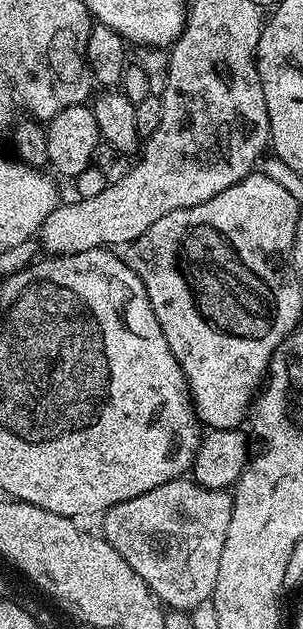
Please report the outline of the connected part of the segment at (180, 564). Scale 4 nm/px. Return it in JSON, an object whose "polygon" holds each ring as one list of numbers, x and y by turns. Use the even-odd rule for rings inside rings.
{"polygon":[[182,477,180,479,172,479,163,485,159,485,155,489,151,489,147,493,139,493,139,497,131,497,129,501,123,501,110,507,104,512,99,528,100,534,104,537,112,547,125,558,127,565,131,565,131,569,135,569,135,573,139,573,139,577,143,577,143,581,151,588,153,594,166,608,175,611,192,612,194,608,202,603,208,603,213,598,213,590,215,589,215,581,217,580,217,566,219,565,219,557,223,553,223,541,227,541,227,525,231,525,231,509,233,508,233,496,228,490,212,491,206,487,199,486,193,482,192,478]]}

